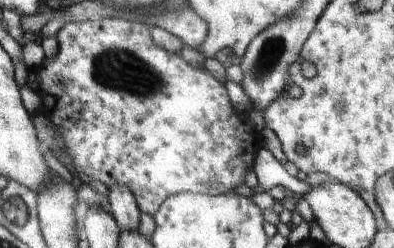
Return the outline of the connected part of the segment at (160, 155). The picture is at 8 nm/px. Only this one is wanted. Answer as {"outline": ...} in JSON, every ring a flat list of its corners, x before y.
{"outline":[[112,17,104,18,102,21,75,21,62,27,56,34,56,39,58,50,55,56,45,57,41,69,34,70,36,74,35,82,37,83,34,89,36,89,35,92,38,93,38,97,42,99,41,111,44,118,56,130,52,137,57,135,58,132,61,133,64,151,73,162,68,173,87,175,92,181,100,181,108,188,112,187,114,183,128,187,130,193,134,194,134,199,141,213,148,213,152,216,161,209,165,199,173,195,186,193,186,191,204,193,204,195,228,194,236,191,236,187,244,185,252,165,256,165,254,163,256,153,260,153,264,147,262,130,254,127,254,123,250,121,247,112,237,113,234,111,234,107,230,105,230,97,226,93,224,83,220,83,216,77,212,77,206,68,197,69,187,63,184,58,166,51,166,48,158,43,154,45,150,26,143,22,112,19]]}

